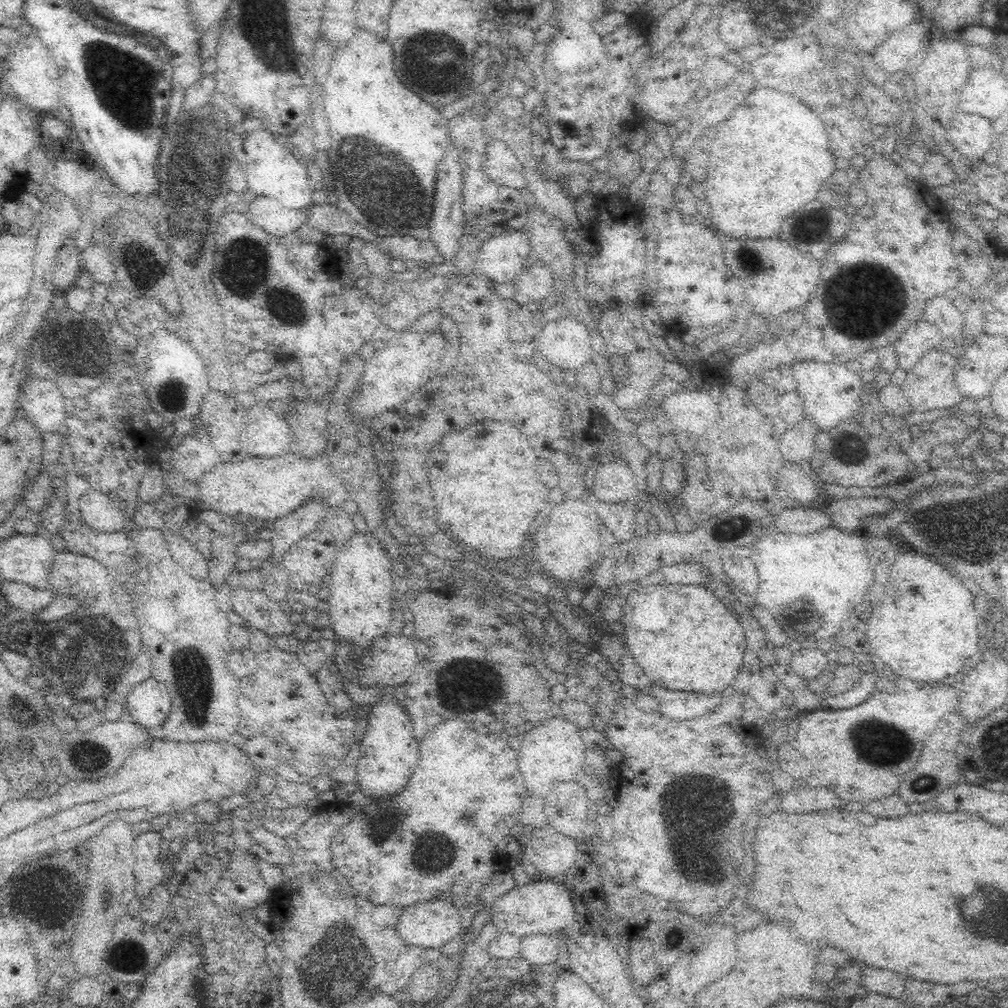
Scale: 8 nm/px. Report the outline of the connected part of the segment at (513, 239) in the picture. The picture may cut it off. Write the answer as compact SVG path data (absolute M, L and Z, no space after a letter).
M506 233L504 237L488 238L482 242L476 256L476 270L490 280L506 284L528 264L532 255L526 233Z

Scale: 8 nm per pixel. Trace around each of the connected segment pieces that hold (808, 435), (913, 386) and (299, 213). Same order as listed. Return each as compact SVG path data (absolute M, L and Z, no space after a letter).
M812 422L810 426L806 428L792 428L792 430L786 430L782 434L782 440L780 440L780 450L784 454L784 460L794 463L794 460L809 461L810 454L812 454L812 446L814 446L814 436L818 432L818 426Z
M929 350L923 354L918 362L908 370L908 378L902 384L902 392L906 394L906 398L910 400L910 406L914 412L924 412L933 408L948 408L962 402L964 394L960 394L960 390L954 386L954 374L957 374L960 362L940 350Z
M262 195L256 196L243 213L246 218L263 228L268 234L283 237L305 227L308 208L311 206L312 203L301 209L280 208L280 204L276 204L275 199Z

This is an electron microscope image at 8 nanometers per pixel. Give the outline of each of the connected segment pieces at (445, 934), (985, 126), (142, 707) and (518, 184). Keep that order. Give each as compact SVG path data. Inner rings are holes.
M444 899L416 902L398 920L398 938L422 948L438 948L458 938L462 926L459 911Z
M960 114L958 118L954 118L950 122L948 138L960 154L966 154L971 161L977 161L990 150L990 142L992 142L990 124L992 122L982 116ZM962 116L966 116L966 118L962 118Z
M149 677L136 683L123 699L125 718L154 733L170 712L170 694L163 682Z
M492 139L486 146L486 160L482 162L482 170L490 176L492 182L504 184L525 192L526 179L522 165L516 158L515 151L502 139Z

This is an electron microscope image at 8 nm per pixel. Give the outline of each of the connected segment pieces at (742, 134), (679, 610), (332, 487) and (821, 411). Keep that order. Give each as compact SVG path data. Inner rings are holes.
M770 88L754 90L742 106L726 118L718 136L712 142L710 164L706 176L706 200L712 210L712 222L716 228L736 240L758 240L776 236L786 216L806 202L818 198L826 178L836 170L834 158L828 152L828 138L820 118L796 98Z
M665 583L636 587L623 602L624 611L620 624L624 625L624 640L634 660L644 668L648 678L662 682L662 686L674 686L674 690L714 690L722 692L734 680L742 666L742 654L746 640L738 620L726 610L726 606L704 586L678 586Z
M272 456L272 458L248 458L244 462L218 463L213 470L196 482L200 491L199 506L228 516L254 516L254 518L278 518L296 512L298 506L312 498L323 498L332 508L350 500L344 482L332 474L326 456L302 462L296 456Z
M802 360L794 366L796 376L796 390L800 392L800 398L804 400L804 414L816 416L812 418L826 434L831 432L841 423L847 423L855 418L854 412L860 408L860 394L862 394L862 380L860 380L862 368L858 362L846 362L846 364L826 364L816 360Z

